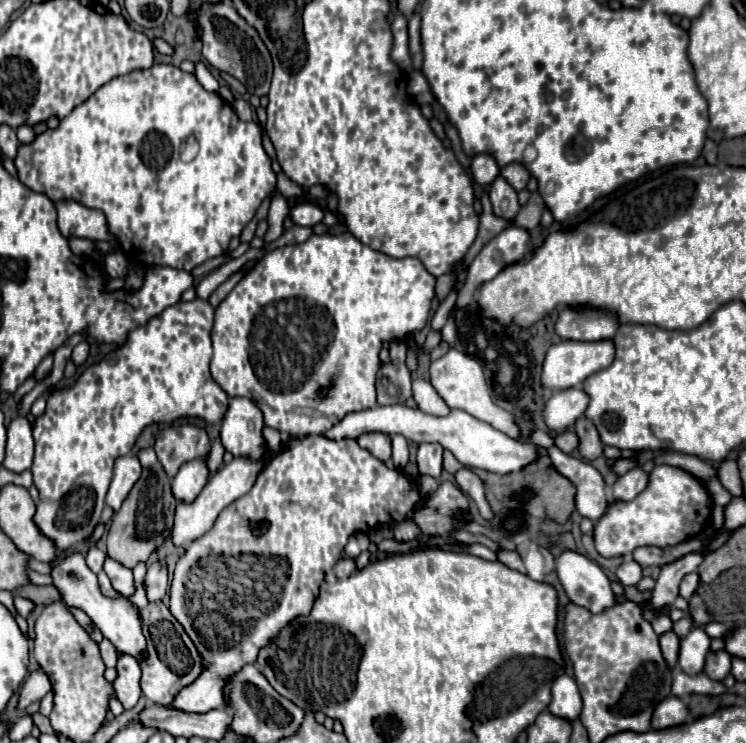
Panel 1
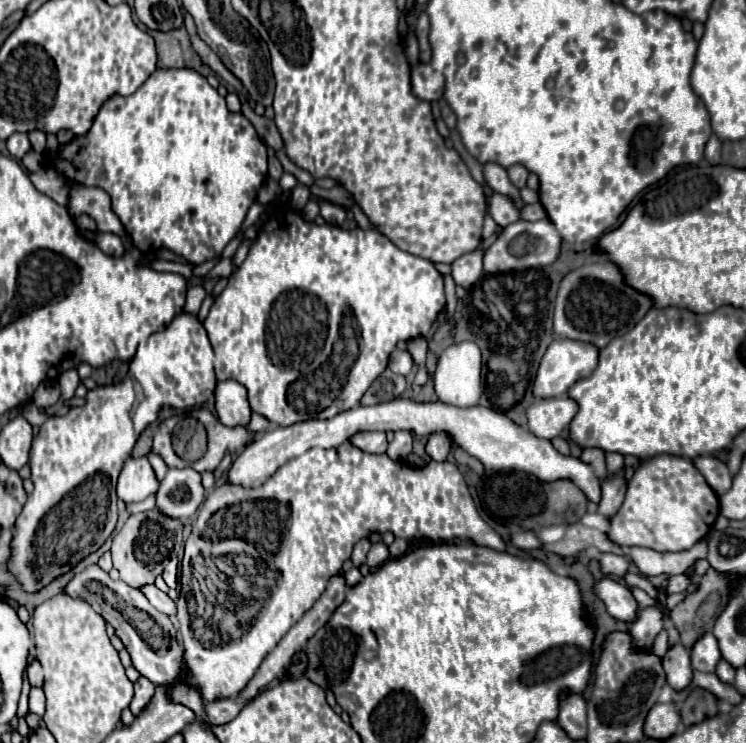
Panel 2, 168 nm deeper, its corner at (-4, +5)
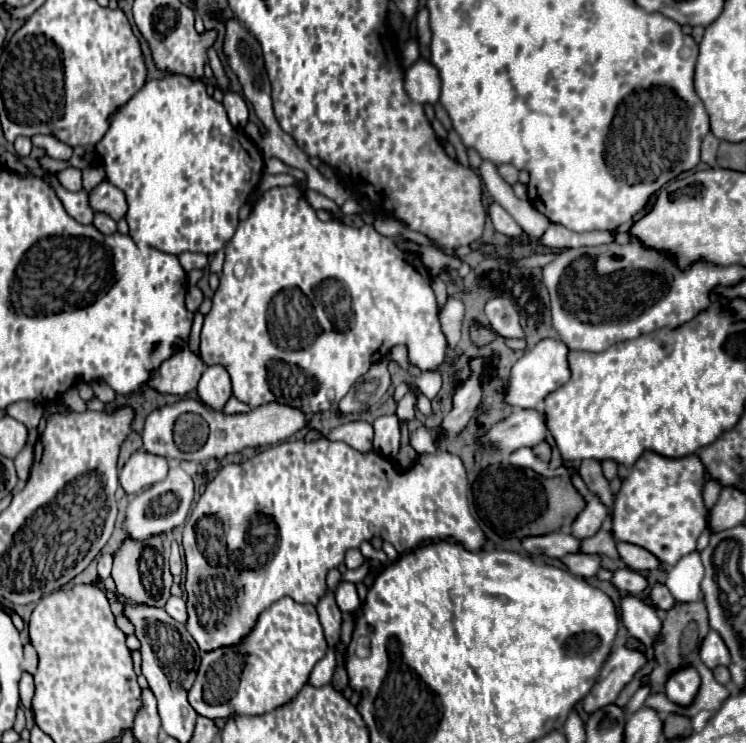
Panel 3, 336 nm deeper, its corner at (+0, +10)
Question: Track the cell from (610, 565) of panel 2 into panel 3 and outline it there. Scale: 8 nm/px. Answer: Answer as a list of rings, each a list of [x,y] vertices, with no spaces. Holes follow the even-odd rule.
[[[568,554],[562,558],[562,562],[568,566],[568,570],[576,576],[596,576],[598,570],[602,568],[602,558],[598,554]]]

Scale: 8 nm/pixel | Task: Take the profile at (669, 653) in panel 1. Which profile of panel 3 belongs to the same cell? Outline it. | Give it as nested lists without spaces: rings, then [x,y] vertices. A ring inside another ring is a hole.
[[[688,666],[688,670],[676,670],[676,674],[672,674],[672,678],[668,678],[668,682],[664,684],[666,696],[680,704],[680,706],[688,706],[700,686],[700,676],[696,672],[696,668]]]

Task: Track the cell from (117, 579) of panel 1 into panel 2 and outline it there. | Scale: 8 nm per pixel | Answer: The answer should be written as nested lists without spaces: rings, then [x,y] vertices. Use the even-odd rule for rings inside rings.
[[[152,585],[152,587],[142,587],[140,591],[148,597],[148,601],[150,601],[160,613],[164,613],[164,615],[168,615],[168,617],[174,617],[174,615],[176,615],[176,603],[174,603],[166,593],[162,593],[156,585]]]

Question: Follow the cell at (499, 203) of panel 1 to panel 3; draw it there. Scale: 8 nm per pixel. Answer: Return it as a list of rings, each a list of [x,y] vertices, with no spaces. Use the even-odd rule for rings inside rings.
[[[498,202],[490,204],[488,216],[490,216],[490,220],[498,232],[502,232],[506,236],[518,236],[520,234],[520,226],[514,222],[514,218]]]

